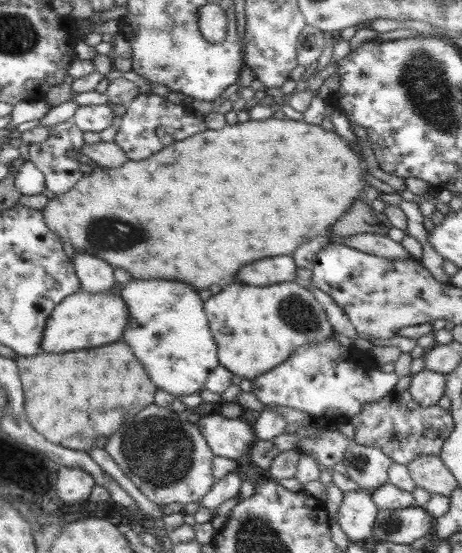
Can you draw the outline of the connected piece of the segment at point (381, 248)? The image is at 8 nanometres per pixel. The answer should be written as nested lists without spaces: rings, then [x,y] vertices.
[[[329,233],[329,241],[339,240],[339,243],[347,245],[358,251],[368,252],[370,255],[380,256],[386,259],[394,258],[414,258],[406,251],[401,243],[398,243],[388,236],[372,235],[362,233],[362,235],[354,235],[354,237],[339,237]]]

